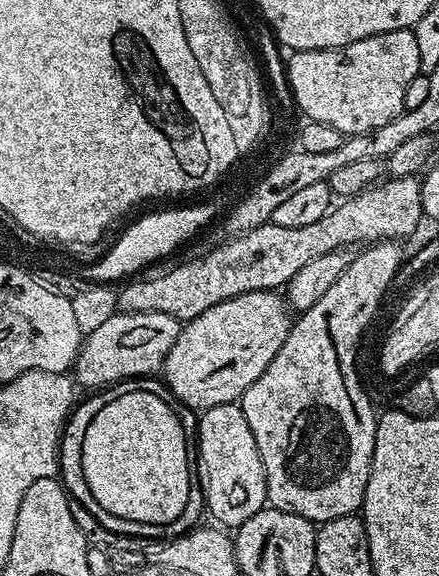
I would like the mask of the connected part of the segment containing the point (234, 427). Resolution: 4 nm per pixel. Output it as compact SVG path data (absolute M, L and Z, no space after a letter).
M224 403L200 412L197 436L199 445L195 452L195 471L201 474L205 503L218 519L218 524L236 529L255 517L255 513L259 513L267 503L265 470L255 437L251 437L251 425L247 425L247 417L243 417L237 403Z

